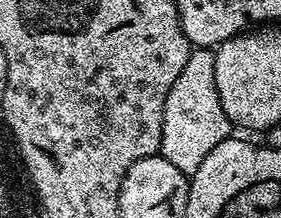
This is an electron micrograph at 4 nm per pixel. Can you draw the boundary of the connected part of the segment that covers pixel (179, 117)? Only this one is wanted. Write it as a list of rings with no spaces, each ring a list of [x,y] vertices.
[[[194,48],[188,58],[184,70],[180,70],[180,78],[172,82],[172,90],[168,90],[168,98],[164,102],[164,130],[160,154],[176,170],[180,170],[188,178],[195,170],[220,146],[220,142],[231,139],[232,125],[228,114],[224,114],[224,106],[220,106],[220,94],[216,94],[216,58],[213,48]]]

